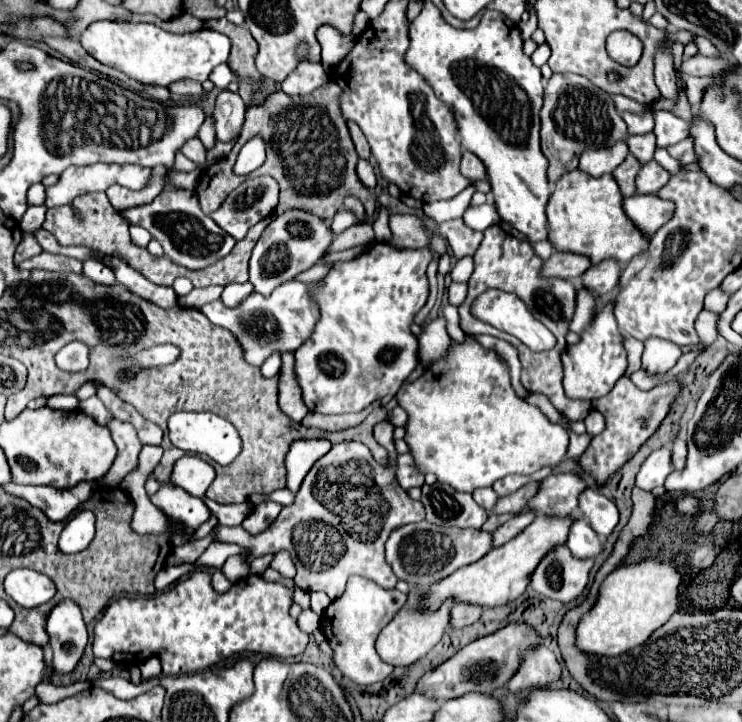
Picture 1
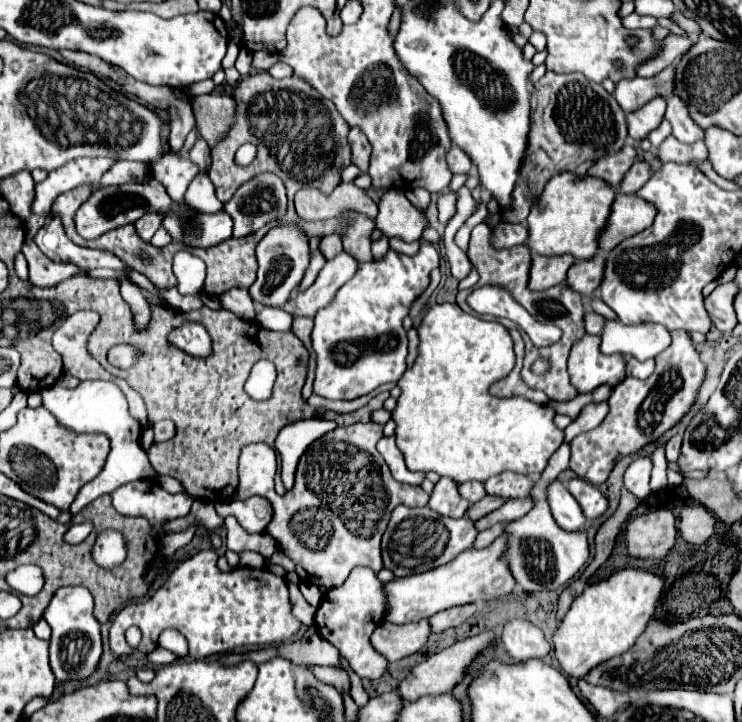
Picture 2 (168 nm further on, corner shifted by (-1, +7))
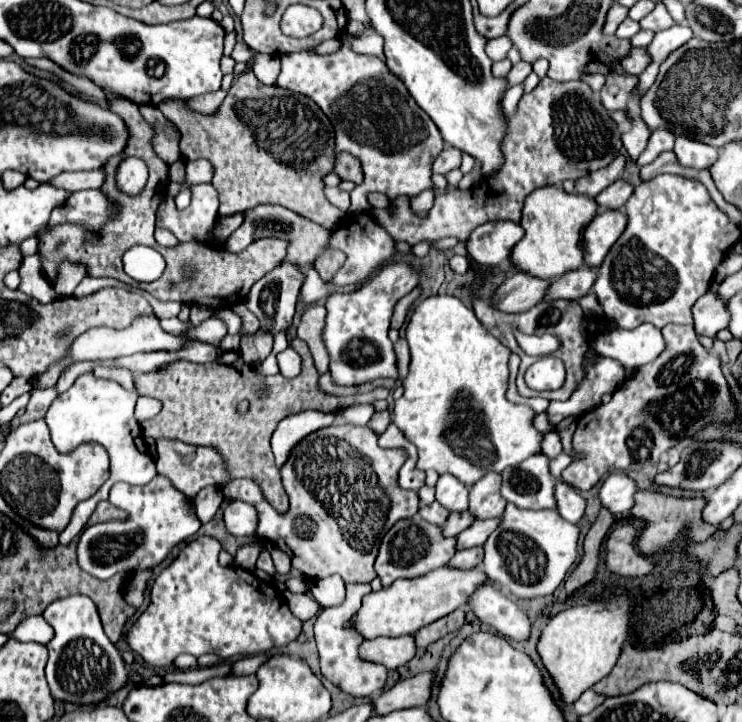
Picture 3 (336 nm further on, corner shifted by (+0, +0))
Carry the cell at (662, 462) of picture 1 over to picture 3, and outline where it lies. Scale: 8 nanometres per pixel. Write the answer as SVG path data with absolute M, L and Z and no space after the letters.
M613 472L603 482L599 496L605 508L609 508L613 514L623 514L633 508L635 492L639 492L639 488L633 478L629 478L625 472Z

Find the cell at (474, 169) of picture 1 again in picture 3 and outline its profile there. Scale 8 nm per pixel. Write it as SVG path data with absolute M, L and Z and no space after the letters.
M445 146L443 152L437 156L437 160L433 164L433 172L447 174L453 168L459 168L459 166L461 166L461 152L457 148L453 148L453 146Z

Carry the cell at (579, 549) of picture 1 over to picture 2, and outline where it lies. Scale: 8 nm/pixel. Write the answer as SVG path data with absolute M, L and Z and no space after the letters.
M554 479L548 485L548 503L550 503L556 523L562 529L568 529L568 531L584 529L586 517L584 513L580 513L580 505L576 505L576 499L568 493L566 485L560 483L558 479Z

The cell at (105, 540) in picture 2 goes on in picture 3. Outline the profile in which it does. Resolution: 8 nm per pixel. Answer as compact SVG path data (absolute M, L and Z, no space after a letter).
M155 476L147 486L129 486L119 482L111 488L109 500L113 506L125 510L129 520L89 526L83 530L77 546L79 566L99 580L109 580L121 570L135 572L157 566L173 546L193 536L201 526L197 516L189 510L187 498L175 490L165 476Z

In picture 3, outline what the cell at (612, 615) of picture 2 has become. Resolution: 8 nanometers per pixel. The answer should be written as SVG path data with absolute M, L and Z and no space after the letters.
M613 596L611 600L597 600L567 608L549 620L539 638L537 650L545 668L553 676L565 704L573 704L581 692L591 688L613 670L629 636L629 616L631 598Z

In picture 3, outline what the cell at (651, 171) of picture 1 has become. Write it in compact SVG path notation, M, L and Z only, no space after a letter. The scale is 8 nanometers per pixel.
M615 180L615 184L611 184L609 188L605 188L595 200L599 204L599 208L613 208L613 210L619 210L623 208L623 204L631 198L631 192L633 192L633 184L629 184L627 180Z

